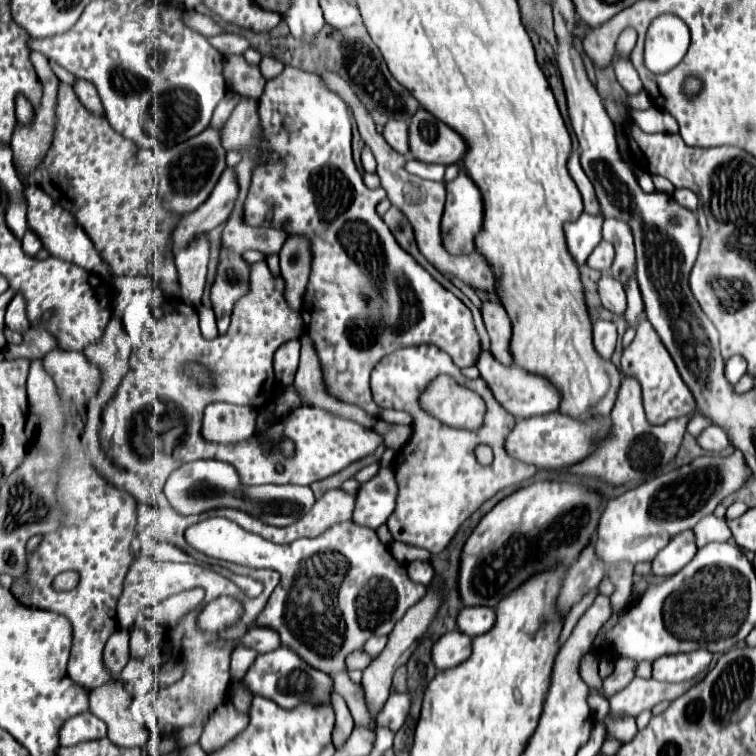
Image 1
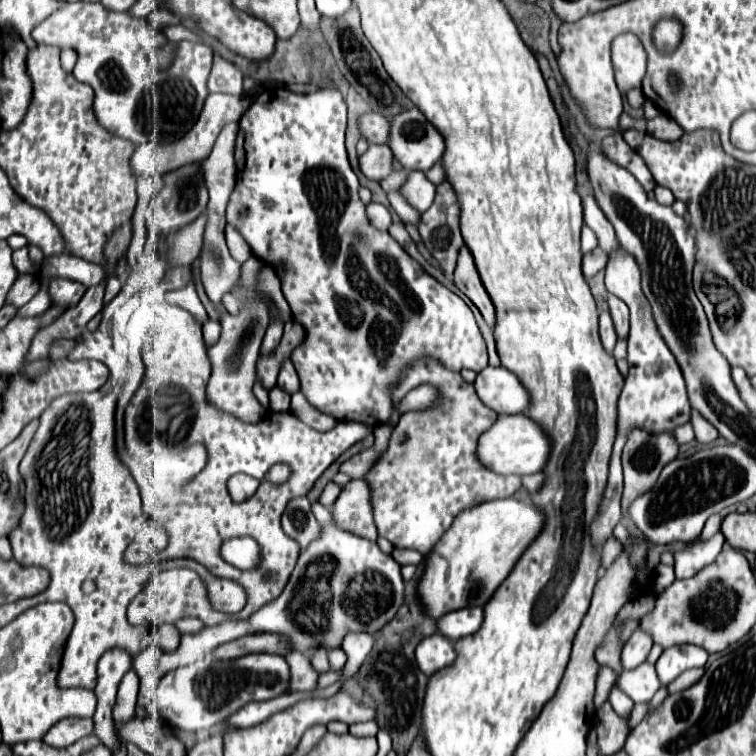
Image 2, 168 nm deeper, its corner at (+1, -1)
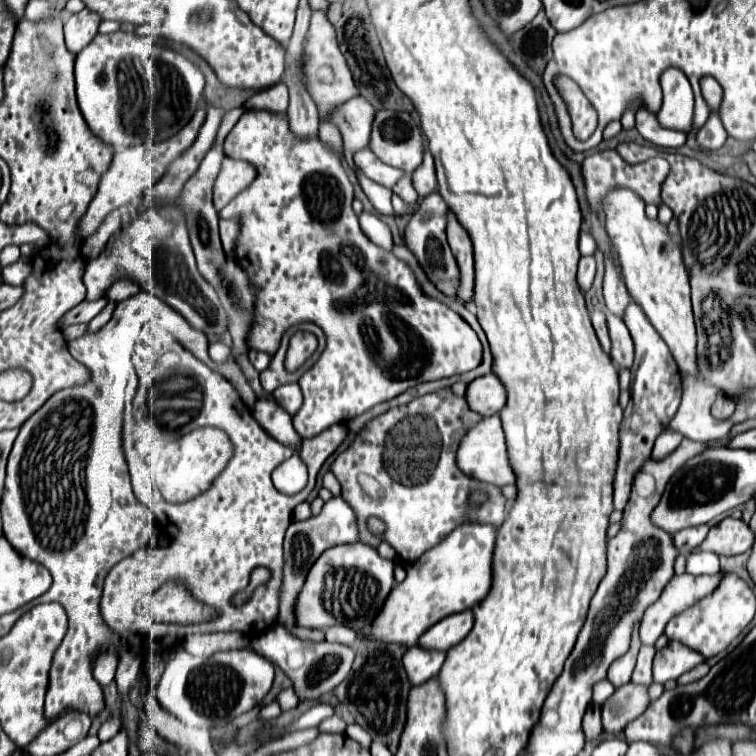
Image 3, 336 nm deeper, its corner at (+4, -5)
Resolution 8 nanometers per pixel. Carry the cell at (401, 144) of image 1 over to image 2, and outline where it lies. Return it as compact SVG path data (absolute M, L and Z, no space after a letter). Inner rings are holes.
M363 113L357 119L359 133L369 143L387 143L389 139L389 121L379 113Z

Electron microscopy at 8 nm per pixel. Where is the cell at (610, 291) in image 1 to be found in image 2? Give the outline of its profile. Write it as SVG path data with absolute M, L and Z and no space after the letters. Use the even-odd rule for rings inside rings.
M609 295L609 311L611 311L617 335L621 339L627 339L627 335L629 335L629 309L625 307L625 303L621 299L617 299L615 295Z

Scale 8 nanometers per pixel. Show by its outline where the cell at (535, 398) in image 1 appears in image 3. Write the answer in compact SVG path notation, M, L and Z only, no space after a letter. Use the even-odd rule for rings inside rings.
M488 373L484 377L474 379L468 385L466 399L468 399L468 405L472 407L472 411L480 413L482 417L490 417L504 409L506 389L494 373Z

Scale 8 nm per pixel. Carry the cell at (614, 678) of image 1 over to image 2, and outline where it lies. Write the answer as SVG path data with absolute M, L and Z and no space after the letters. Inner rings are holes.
M637 627L633 631L633 635L629 637L629 641L625 643L623 653L621 653L623 669L633 669L633 667L641 665L647 659L651 647L653 647L651 635L647 635L647 631L643 631L641 627Z

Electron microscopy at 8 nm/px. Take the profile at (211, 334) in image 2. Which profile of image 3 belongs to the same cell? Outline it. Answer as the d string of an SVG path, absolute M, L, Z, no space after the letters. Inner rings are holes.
M212 341L210 343L210 357L218 363L224 363L224 359L228 359L228 347L222 341Z

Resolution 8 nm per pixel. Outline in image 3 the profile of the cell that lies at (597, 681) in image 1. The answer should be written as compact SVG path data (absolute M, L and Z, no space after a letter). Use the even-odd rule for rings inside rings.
M626 683L616 689L616 695L608 699L602 707L602 727L606 733L618 735L624 727L634 721L648 707L648 691L646 687L634 687L634 683Z

